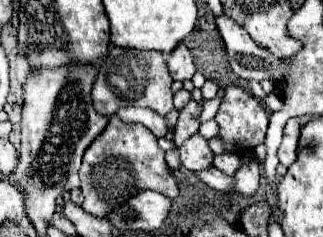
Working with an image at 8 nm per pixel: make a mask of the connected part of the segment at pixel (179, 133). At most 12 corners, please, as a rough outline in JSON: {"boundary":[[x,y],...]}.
{"boundary":[[195,99],[179,111],[175,141],[181,147],[185,139],[199,133],[199,105]]}

